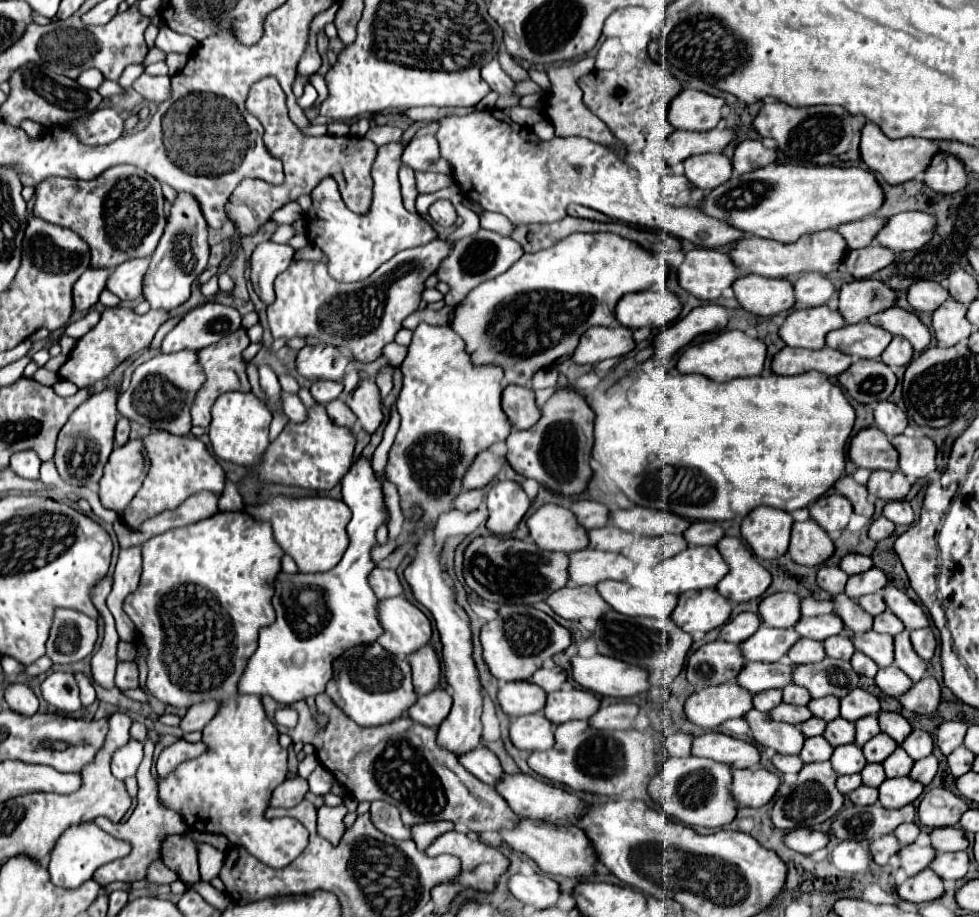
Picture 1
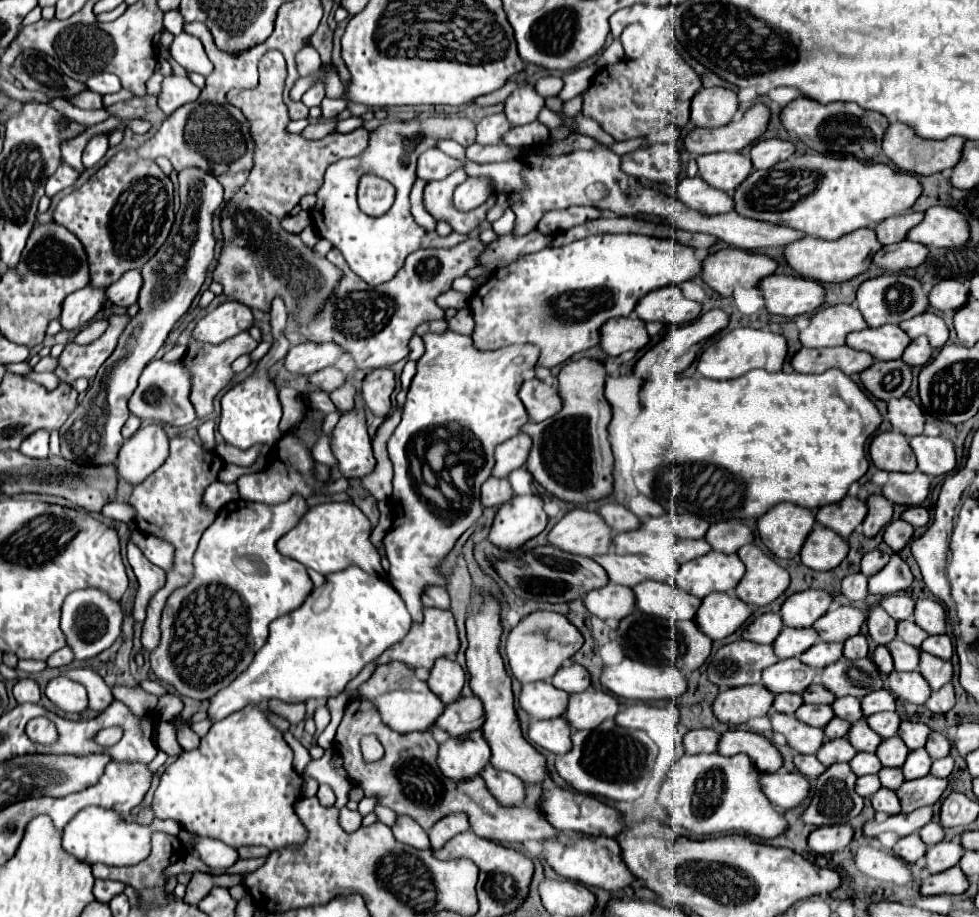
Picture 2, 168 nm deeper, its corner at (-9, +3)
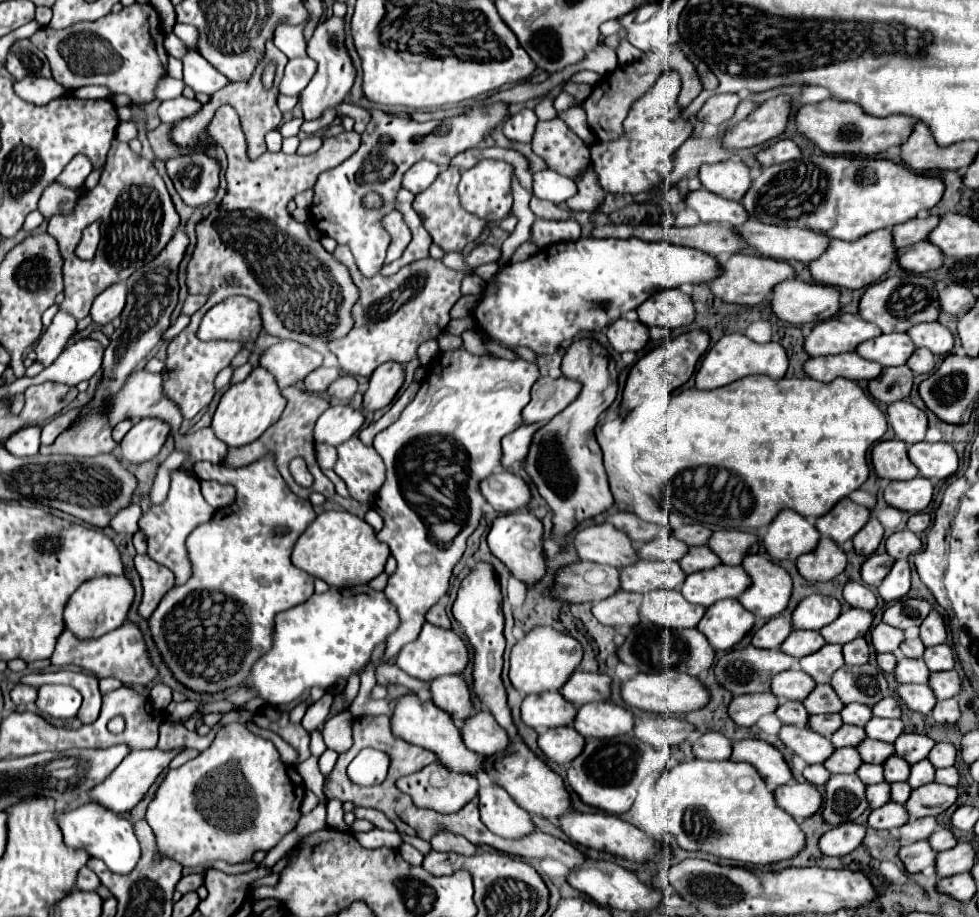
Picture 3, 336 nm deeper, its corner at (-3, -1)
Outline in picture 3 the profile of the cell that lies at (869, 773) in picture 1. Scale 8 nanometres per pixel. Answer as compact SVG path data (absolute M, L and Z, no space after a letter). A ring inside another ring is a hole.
M897 782L897 784L891 784L891 800L893 802L899 802L899 804L905 804L907 798L911 794L911 786L907 782Z

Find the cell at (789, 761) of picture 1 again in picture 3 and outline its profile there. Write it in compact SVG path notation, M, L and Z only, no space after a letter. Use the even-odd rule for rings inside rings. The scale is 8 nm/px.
M813 764L813 766L807 766L803 770L803 776L807 782L811 782L813 786L823 786L827 780L829 780L829 770L823 766L823 764Z

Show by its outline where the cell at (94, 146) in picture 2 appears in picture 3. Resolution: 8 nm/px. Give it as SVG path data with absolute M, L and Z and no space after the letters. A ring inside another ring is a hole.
M77 154L77 156L65 166L65 170L57 176L57 182L59 182L61 186L69 186L71 190L79 190L79 188L83 188L83 182L85 182L85 178L89 176L89 172L91 172L91 162L89 162L89 158L83 156L83 154Z

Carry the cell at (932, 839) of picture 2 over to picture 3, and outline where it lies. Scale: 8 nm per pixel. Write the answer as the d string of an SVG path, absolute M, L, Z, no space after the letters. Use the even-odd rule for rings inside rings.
M941 828L941 830L937 830L937 832L929 838L929 844L933 846L933 850L941 852L941 850L949 850L949 848L953 848L953 846L957 844L957 838L955 838L955 834L953 834L951 830Z

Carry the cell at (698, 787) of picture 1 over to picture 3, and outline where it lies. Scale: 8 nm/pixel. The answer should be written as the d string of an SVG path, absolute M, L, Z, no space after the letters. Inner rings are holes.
M691 760L683 762L671 770L665 770L657 782L657 820L677 838L683 850L707 852L717 858L727 858L735 862L747 862L755 866L771 866L789 858L795 858L805 848L805 832L797 822L777 806L773 792L767 790L761 774L753 764L745 762L709 762Z

